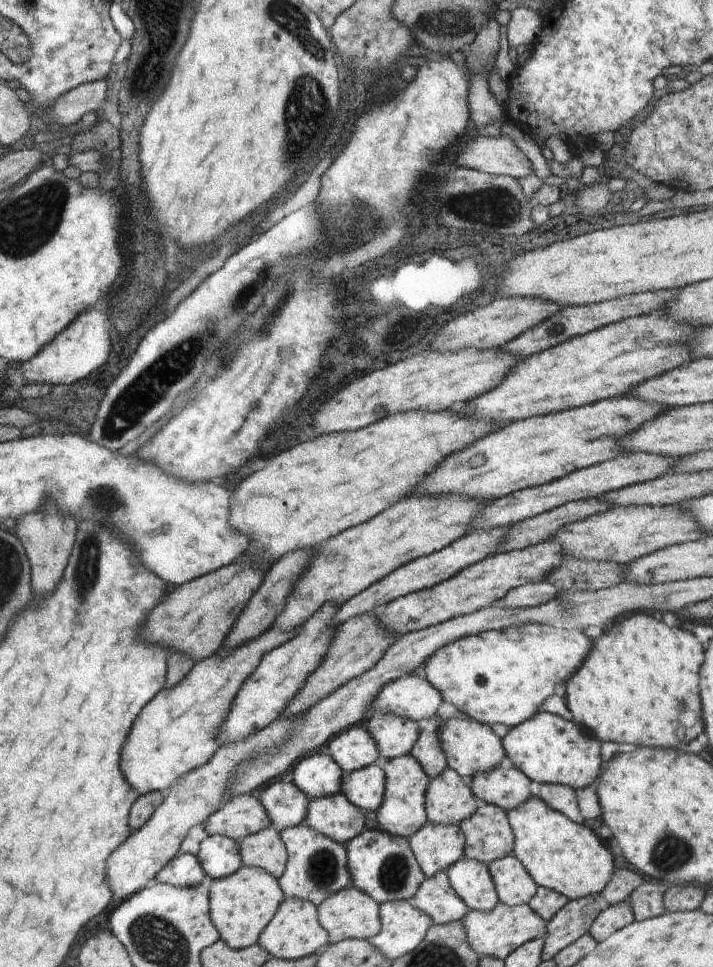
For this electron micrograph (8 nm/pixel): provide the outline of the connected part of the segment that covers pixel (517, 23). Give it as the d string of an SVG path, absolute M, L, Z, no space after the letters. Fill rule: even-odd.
M518 7L510 12L511 19L507 24L509 46L518 48L520 44L531 47L542 29L543 18L532 8Z

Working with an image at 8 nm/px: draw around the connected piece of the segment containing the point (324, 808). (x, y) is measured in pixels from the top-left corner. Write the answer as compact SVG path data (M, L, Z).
M341 792L311 799L304 824L336 842L346 844L365 829L366 814Z

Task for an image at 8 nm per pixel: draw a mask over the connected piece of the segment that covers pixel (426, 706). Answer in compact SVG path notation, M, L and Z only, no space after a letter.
M404 675L389 682L370 704L376 714L396 714L418 722L436 716L442 704L440 692L426 678Z

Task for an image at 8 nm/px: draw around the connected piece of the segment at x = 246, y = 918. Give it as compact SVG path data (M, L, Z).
M244 865L226 878L212 879L209 890L210 918L220 933L220 939L233 949L243 949L258 943L262 930L274 918L285 899L278 881L267 870Z

